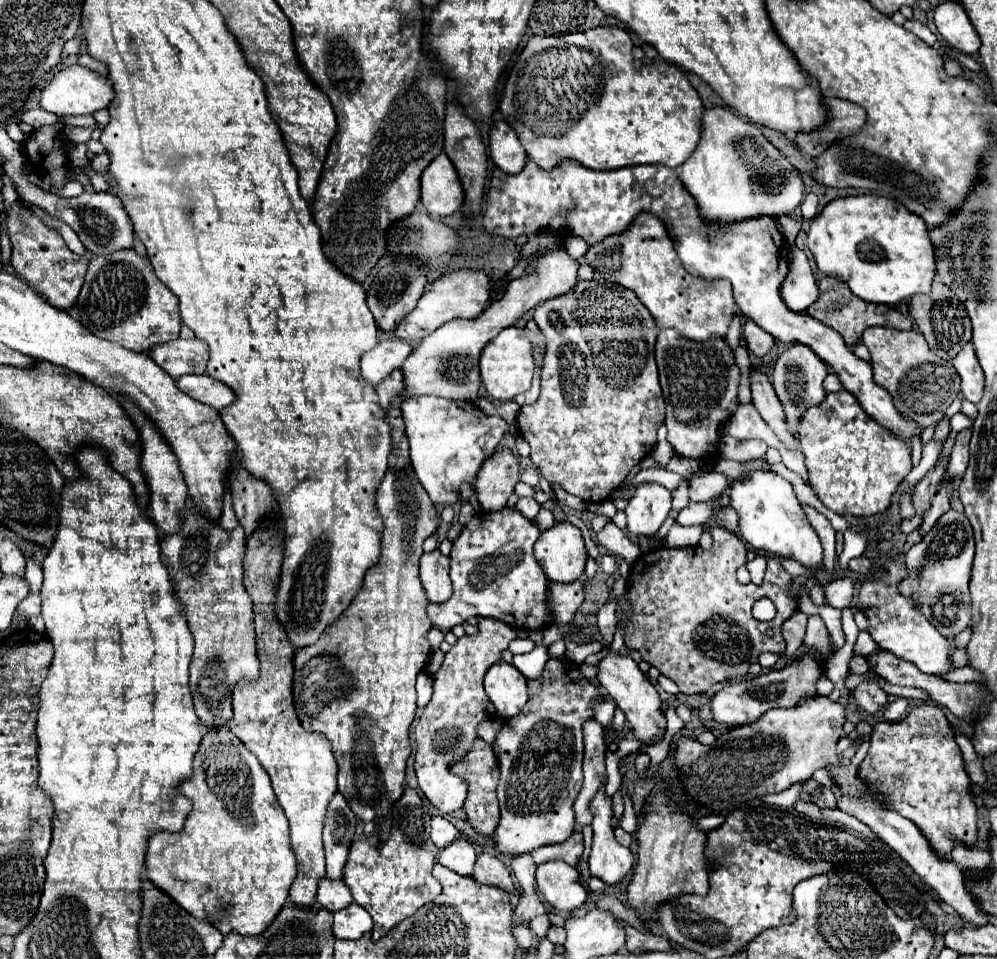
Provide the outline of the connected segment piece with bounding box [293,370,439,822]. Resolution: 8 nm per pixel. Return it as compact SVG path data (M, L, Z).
M393 370L381 384L377 384L377 396L381 406L387 410L385 420L391 424L393 436L393 452L389 456L389 468L381 486L377 488L377 510L385 522L383 542L381 542L381 558L367 576L365 584L359 590L359 596L353 600L351 608L331 624L325 634L307 648L295 652L293 658L293 702L295 712L301 720L301 726L307 732L323 734L333 750L333 756L339 764L339 792L345 796L349 808L363 822L377 820L385 816L391 806L403 796L405 790L405 768L407 758L411 756L409 744L409 726L415 720L417 694L415 694L415 678L421 668L427 664L431 654L429 640L425 638L431 630L431 620L427 616L427 598L419 578L419 558L423 554L423 542L437 530L439 516L429 500L425 488L417 480L411 460L409 460L409 444L403 430L401 402L399 396L403 392L403 374L401 370Z

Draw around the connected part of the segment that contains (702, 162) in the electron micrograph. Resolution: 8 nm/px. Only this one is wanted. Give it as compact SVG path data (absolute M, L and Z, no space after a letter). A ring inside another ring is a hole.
M719 106L705 108L699 144L679 168L679 178L697 200L701 214L715 224L733 224L759 214L779 216L795 210L805 196L799 172L761 130Z

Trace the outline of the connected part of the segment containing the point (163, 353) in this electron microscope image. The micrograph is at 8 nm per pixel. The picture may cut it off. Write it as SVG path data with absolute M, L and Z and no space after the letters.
M177 338L169 344L161 344L149 352L149 356L173 378L179 380L185 374L205 374L209 350L199 338Z

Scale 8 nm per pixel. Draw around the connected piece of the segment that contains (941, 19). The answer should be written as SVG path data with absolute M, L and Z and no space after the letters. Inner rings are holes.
M941 2L935 10L935 26L943 40L963 54L979 50L979 36L961 4Z

